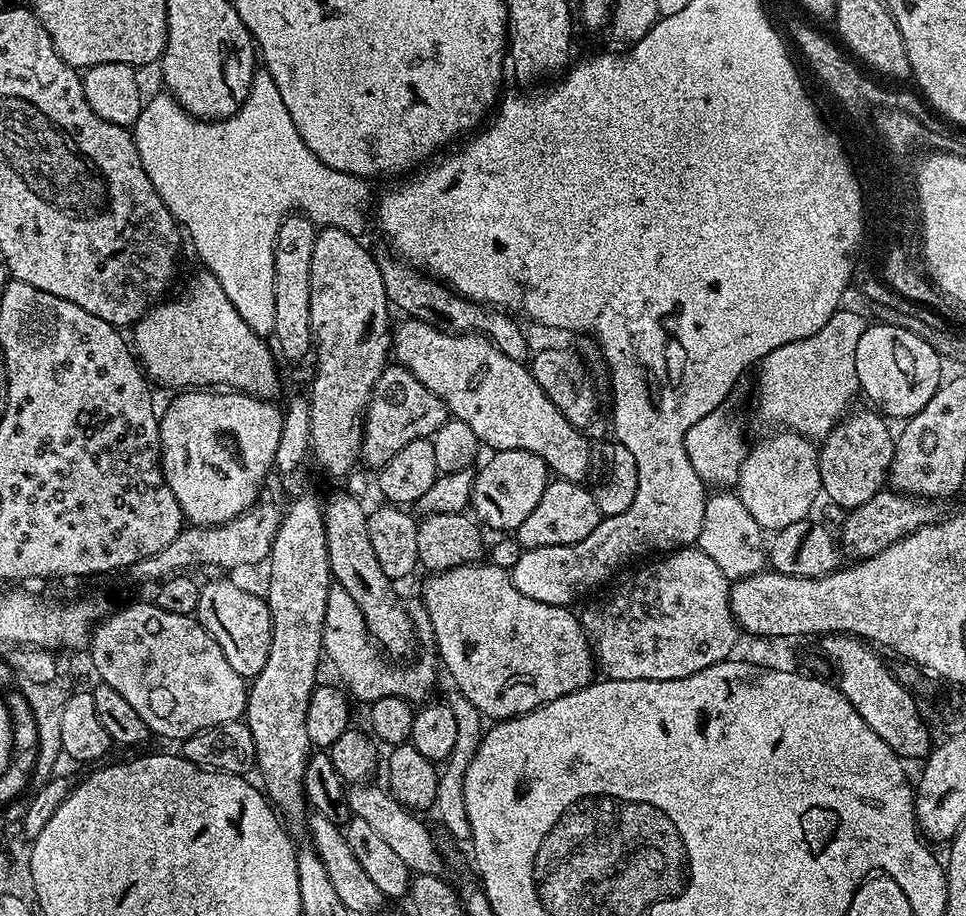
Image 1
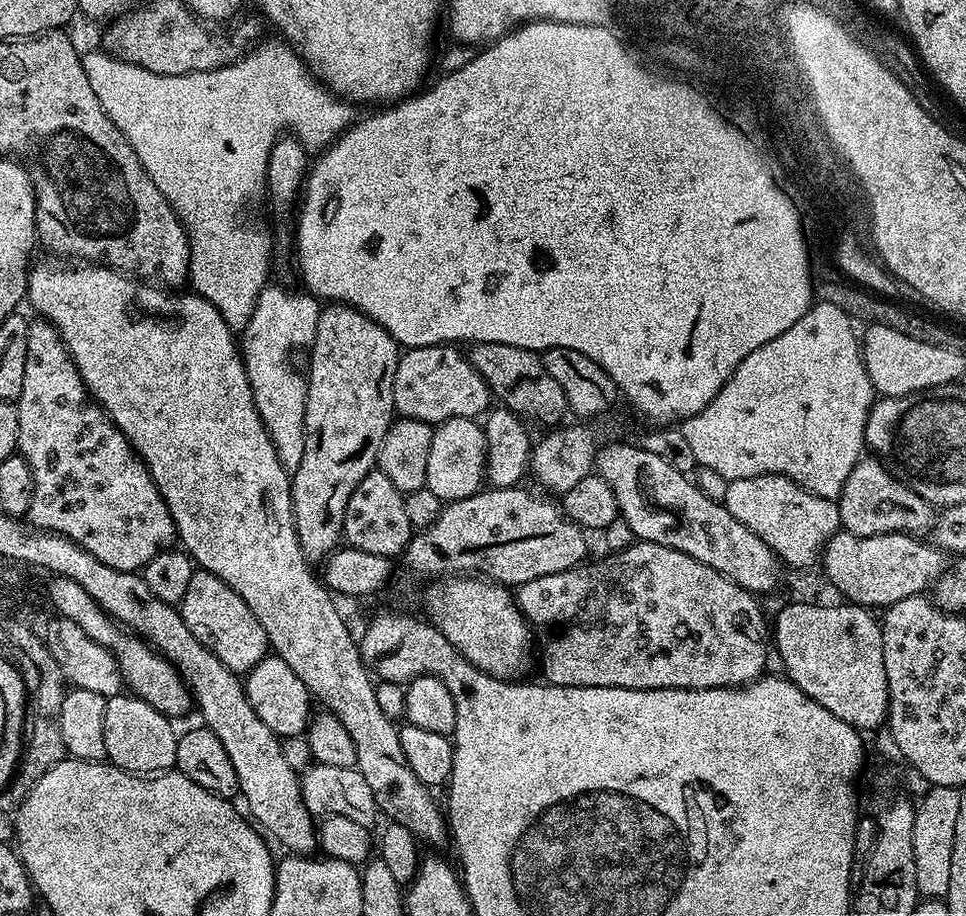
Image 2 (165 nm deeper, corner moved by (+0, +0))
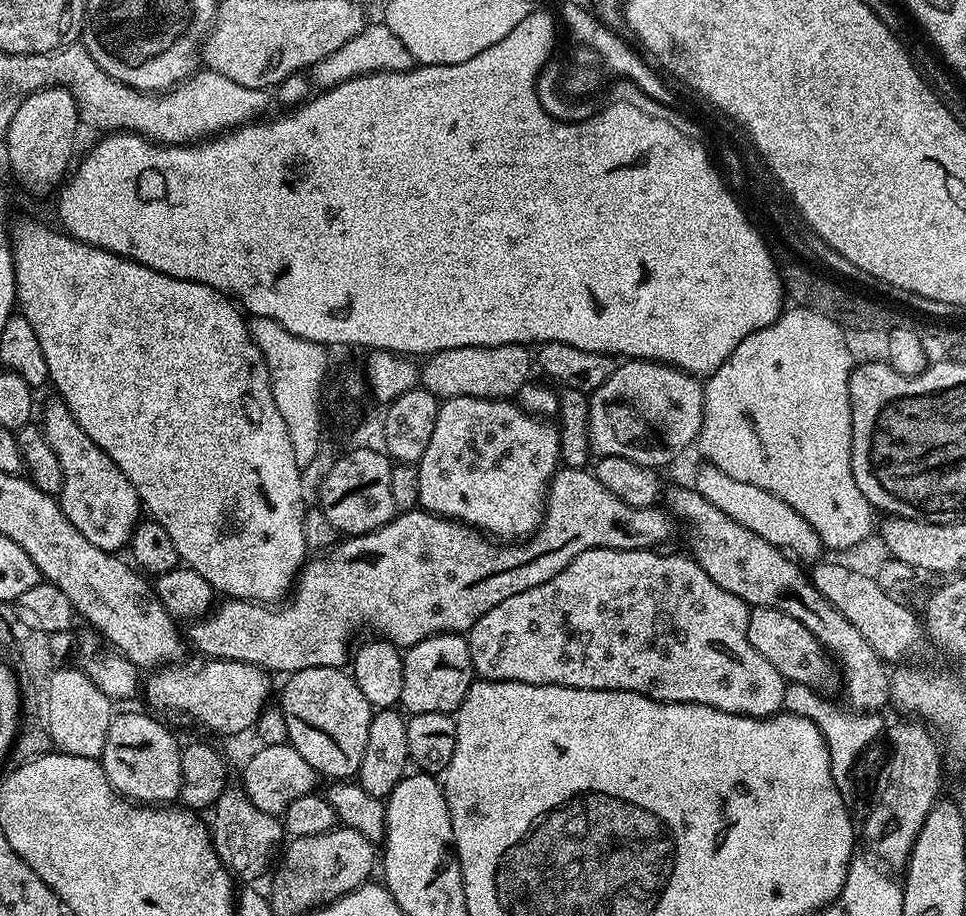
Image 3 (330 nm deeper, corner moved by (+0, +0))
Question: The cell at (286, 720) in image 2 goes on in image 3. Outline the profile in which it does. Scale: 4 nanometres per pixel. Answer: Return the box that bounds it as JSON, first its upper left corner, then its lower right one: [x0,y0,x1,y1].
[142,658,273,738]

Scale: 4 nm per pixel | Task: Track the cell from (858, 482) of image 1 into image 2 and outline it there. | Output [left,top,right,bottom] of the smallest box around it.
[838,458,934,536]

